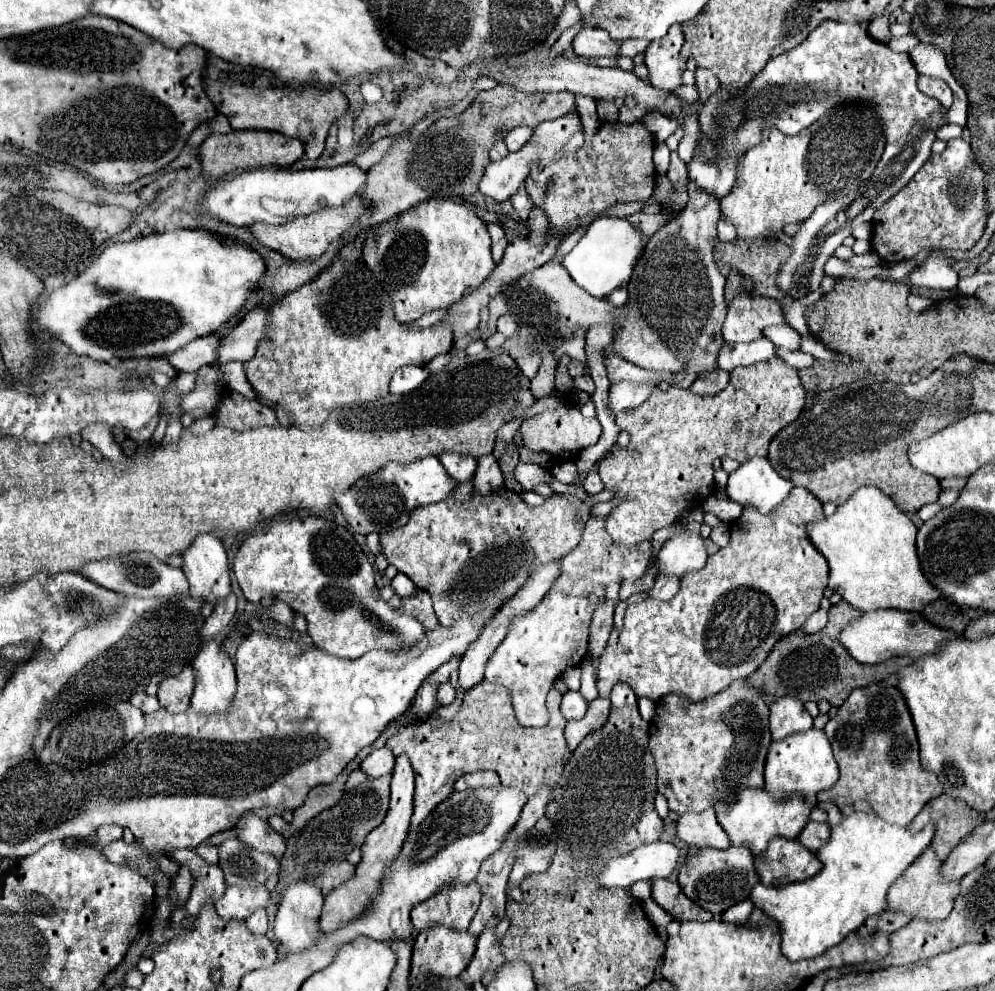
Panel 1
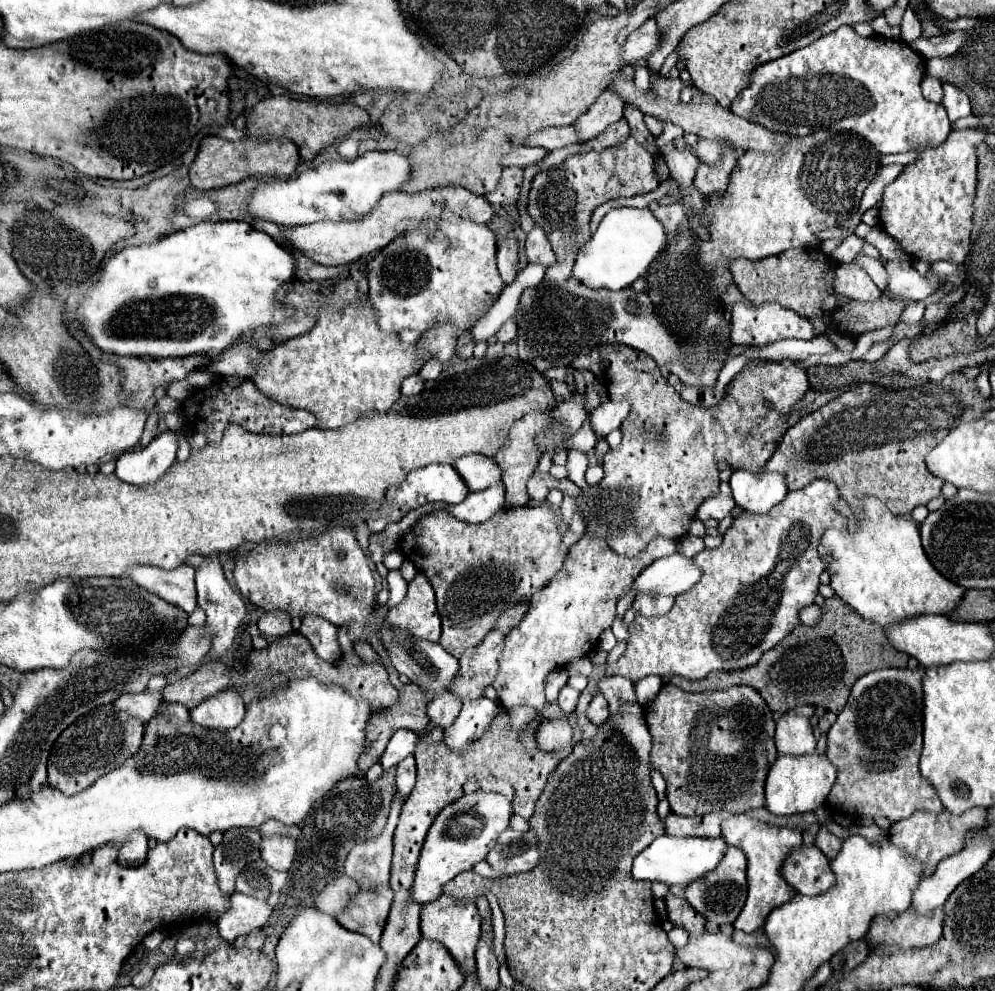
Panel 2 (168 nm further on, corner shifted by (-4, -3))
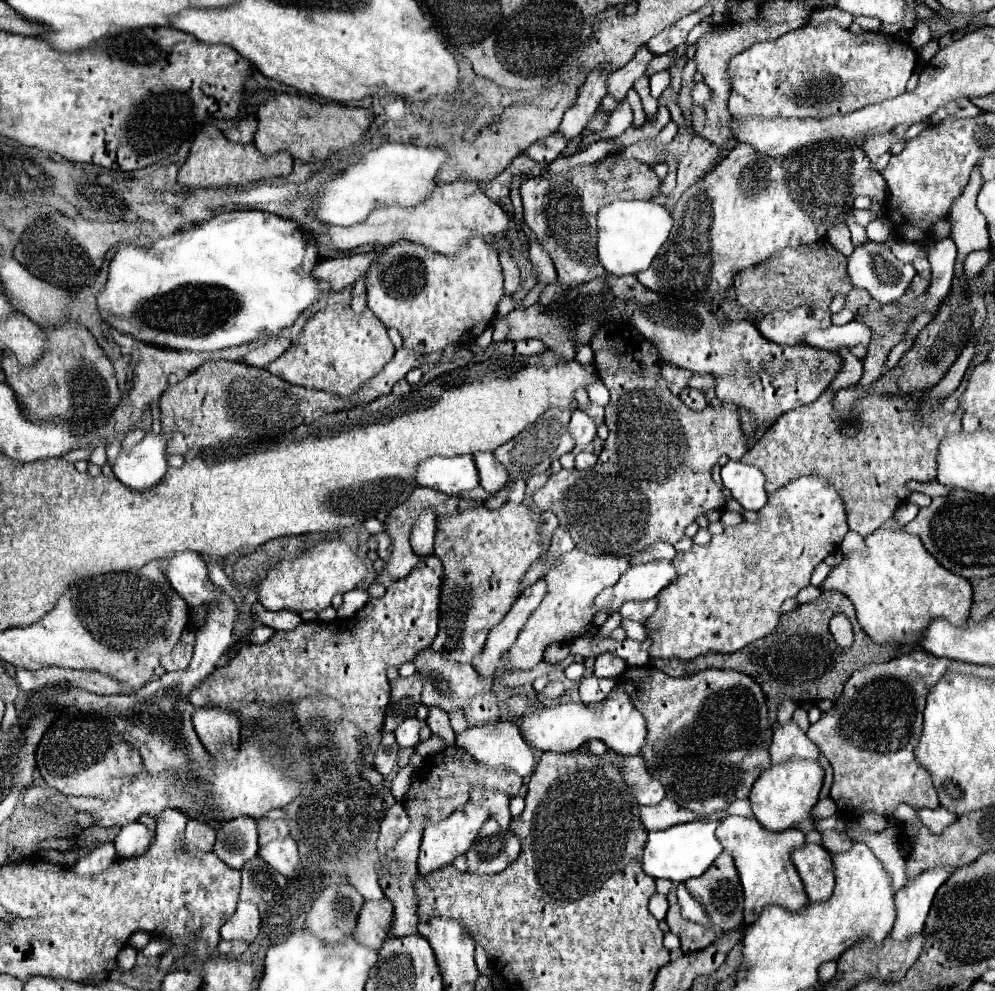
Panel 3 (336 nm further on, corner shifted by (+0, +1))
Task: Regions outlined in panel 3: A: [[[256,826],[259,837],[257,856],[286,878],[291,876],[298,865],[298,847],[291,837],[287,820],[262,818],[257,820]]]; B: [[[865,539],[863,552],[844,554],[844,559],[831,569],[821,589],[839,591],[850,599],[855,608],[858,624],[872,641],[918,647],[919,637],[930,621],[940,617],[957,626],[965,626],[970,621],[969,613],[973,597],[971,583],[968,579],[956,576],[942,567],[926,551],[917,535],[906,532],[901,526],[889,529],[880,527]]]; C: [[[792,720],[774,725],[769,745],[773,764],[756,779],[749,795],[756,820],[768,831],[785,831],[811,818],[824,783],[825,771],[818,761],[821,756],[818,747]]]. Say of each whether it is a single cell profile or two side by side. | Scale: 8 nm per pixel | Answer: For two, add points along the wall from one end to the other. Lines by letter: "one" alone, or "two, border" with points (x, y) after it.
A: two, border (289, 834), (272, 839), (259, 846)
B: one
C: two, border (817, 760), (792, 757), (773, 764)

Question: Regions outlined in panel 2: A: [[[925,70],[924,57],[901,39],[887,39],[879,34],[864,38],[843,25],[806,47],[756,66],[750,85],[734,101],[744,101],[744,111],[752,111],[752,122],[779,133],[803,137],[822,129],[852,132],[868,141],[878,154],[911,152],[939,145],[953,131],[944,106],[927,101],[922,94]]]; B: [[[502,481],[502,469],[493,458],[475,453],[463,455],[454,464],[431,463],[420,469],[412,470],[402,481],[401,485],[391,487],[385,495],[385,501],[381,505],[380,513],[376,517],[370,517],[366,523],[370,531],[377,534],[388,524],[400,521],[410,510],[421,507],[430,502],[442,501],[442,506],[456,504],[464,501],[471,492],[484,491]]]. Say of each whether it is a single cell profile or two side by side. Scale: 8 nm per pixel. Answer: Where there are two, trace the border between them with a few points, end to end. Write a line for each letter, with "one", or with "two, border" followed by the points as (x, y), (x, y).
A: one
B: two, border (453, 464), (463, 478), (470, 492)

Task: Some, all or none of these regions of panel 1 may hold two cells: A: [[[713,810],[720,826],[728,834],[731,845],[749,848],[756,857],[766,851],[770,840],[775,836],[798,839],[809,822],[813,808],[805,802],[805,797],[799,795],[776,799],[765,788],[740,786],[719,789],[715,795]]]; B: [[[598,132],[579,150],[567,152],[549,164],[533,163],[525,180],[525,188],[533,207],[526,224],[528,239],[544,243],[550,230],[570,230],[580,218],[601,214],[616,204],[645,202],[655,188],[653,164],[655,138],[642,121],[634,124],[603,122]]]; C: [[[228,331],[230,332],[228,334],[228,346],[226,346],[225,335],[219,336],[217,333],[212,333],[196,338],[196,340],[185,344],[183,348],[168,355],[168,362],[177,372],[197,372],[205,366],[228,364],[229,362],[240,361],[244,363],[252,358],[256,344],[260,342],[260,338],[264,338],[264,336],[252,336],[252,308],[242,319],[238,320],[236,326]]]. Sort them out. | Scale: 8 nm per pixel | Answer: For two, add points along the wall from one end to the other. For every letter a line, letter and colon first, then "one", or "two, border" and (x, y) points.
A: one
B: two, border (533, 205), (536, 205), (543, 211), (550, 229)
C: two, border (221, 336), (216, 349), (215, 362), (217, 364)

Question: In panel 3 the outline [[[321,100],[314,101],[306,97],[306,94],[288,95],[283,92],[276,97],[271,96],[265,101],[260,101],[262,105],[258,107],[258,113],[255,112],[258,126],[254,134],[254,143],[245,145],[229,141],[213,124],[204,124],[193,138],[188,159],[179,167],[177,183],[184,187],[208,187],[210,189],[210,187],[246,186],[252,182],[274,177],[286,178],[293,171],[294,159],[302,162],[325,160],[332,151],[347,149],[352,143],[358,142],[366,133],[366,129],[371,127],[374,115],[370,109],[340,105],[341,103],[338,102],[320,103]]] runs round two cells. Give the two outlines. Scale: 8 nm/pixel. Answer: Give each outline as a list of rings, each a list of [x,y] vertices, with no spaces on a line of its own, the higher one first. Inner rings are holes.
[[[280,93],[271,96],[258,107],[257,129],[254,134],[254,145],[260,153],[269,156],[277,151],[288,151],[293,159],[299,161],[325,160],[332,151],[347,149],[358,142],[366,129],[371,127],[374,115],[370,109],[340,105],[341,103],[320,103],[303,95]]]
[[[210,124],[198,129],[191,143],[190,154],[185,163],[179,167],[177,183],[184,187],[238,187],[274,177],[288,177],[293,169],[293,157],[288,151],[277,151],[266,156],[256,148],[254,143],[236,143],[229,141],[222,131]]]

